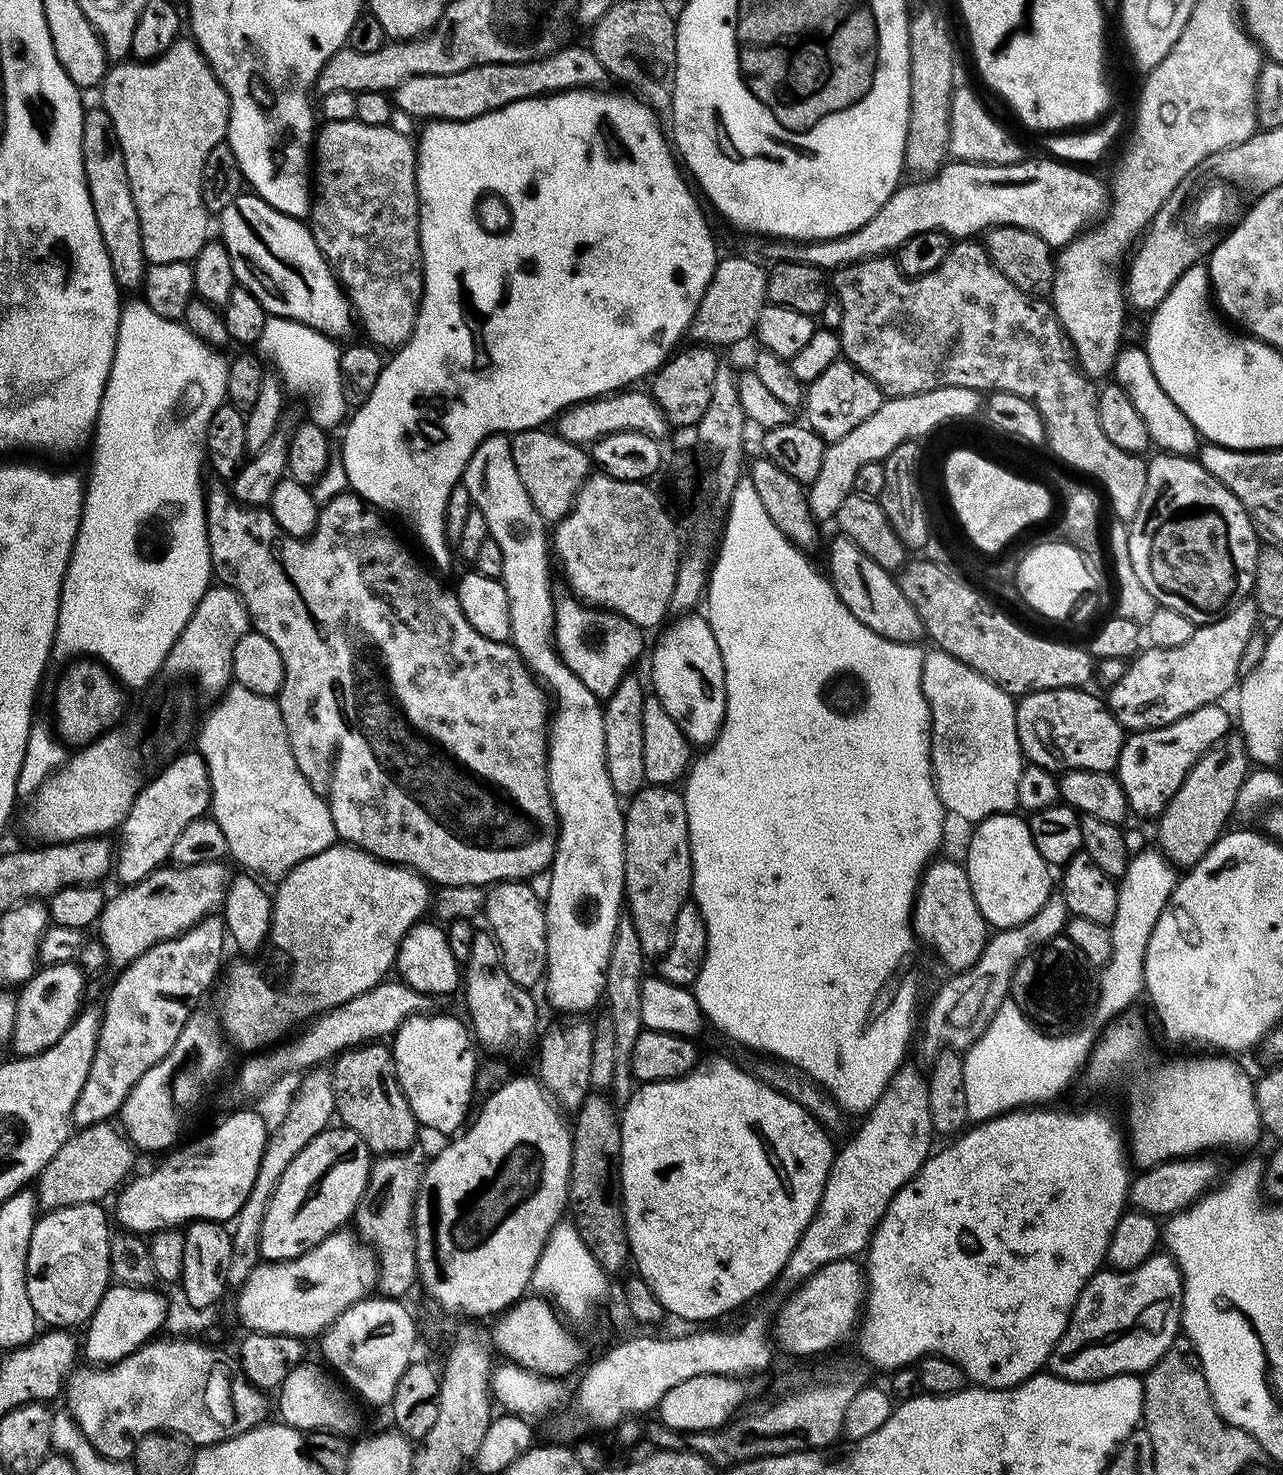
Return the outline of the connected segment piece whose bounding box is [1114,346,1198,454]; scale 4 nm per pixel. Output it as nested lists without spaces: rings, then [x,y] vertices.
[[[1121,347],[1120,353],[1116,355],[1114,380],[1134,402],[1134,408],[1140,415],[1143,431],[1150,439],[1156,440],[1157,446],[1160,447],[1157,449],[1168,454],[1192,454],[1197,451],[1196,428],[1190,422],[1190,418],[1186,418],[1186,414],[1178,406],[1174,406],[1170,394],[1166,394],[1166,390],[1162,390],[1158,378],[1154,378],[1154,366],[1150,366],[1150,358],[1143,347]]]

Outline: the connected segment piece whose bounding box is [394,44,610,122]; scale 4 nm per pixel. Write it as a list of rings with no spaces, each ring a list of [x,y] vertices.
[[[572,44],[569,48],[557,47],[549,56],[515,64],[478,64],[458,74],[412,76],[394,89],[394,104],[419,122],[469,120],[531,96],[551,96],[553,92],[571,92],[573,88],[600,90],[609,80],[591,47]]]

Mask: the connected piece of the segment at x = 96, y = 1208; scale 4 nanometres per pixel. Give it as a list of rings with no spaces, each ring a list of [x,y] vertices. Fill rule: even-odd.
[[[99,1203],[66,1204],[45,1211],[30,1234],[26,1290],[37,1317],[49,1320],[49,1325],[72,1326],[68,1324],[78,1323],[80,1315],[93,1307],[92,1287],[104,1276],[110,1243],[108,1220],[100,1208]]]

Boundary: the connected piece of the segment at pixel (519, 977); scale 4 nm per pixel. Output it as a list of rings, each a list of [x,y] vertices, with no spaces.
[[[501,882],[487,889],[484,897],[482,919],[484,918],[487,931],[491,932],[500,947],[500,961],[504,963],[506,974],[518,982],[518,986],[532,990],[543,981],[548,966],[548,947],[546,946],[546,922],[544,921],[544,904],[536,897],[536,892],[528,882]]]

